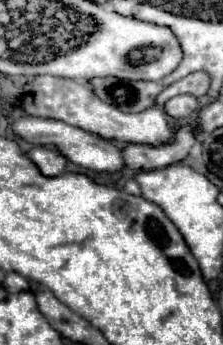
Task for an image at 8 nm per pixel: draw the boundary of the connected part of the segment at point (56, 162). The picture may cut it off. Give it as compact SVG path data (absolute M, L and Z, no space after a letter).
M37 146L37 148L31 148L27 152L29 160L41 170L41 174L45 176L59 176L63 170L65 170L65 164L67 160L53 148L43 148L43 146Z

